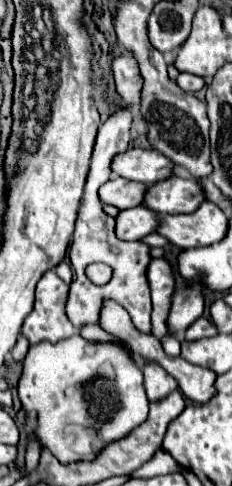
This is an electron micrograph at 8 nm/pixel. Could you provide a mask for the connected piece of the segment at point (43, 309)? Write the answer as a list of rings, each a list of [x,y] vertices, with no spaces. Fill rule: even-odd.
[[[48,271],[44,273],[44,277],[40,277],[36,285],[34,309],[22,325],[22,335],[30,343],[56,343],[76,333],[74,325],[68,321],[68,315],[64,311],[66,295],[68,285],[54,271]]]

